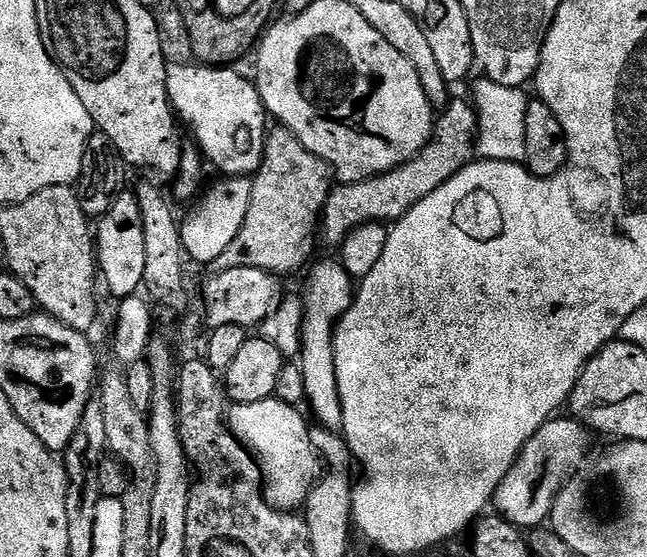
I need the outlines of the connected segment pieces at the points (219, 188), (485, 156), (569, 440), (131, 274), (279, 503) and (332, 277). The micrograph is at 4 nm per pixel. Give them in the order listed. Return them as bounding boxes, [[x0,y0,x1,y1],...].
[[180,176,252,266],[470,78,530,166],[495,418,593,530],[94,190,146,301],[226,398,318,510],[298,259,356,431]]

